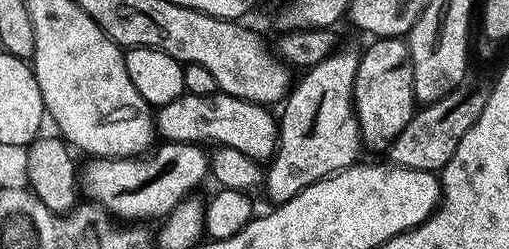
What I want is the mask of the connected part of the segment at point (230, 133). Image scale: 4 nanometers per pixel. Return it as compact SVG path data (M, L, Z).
M217 90L209 96L187 93L174 98L174 102L155 109L154 119L161 141L200 144L204 140L217 140L217 145L238 150L257 162L268 162L276 150L278 137L277 117L268 112L271 111L263 104L253 104Z

